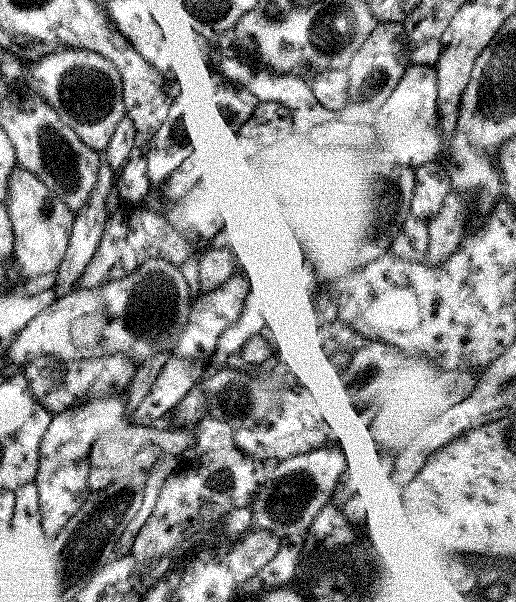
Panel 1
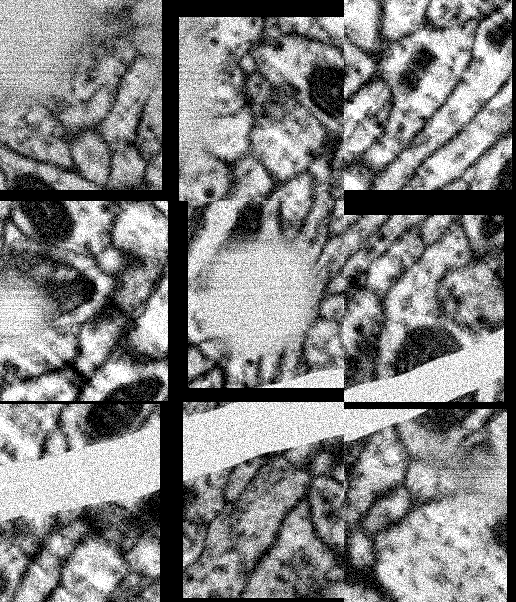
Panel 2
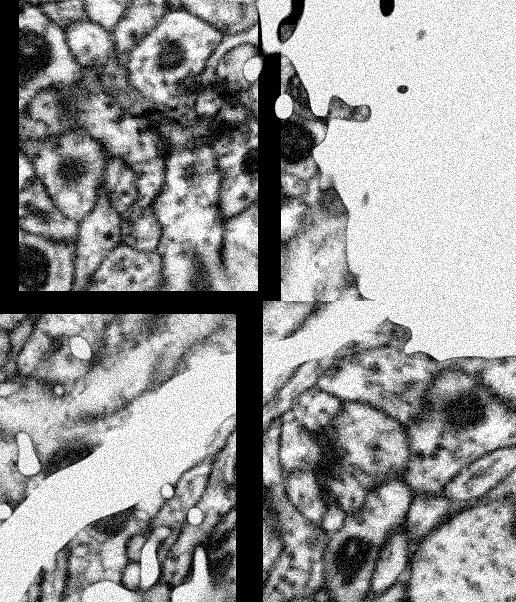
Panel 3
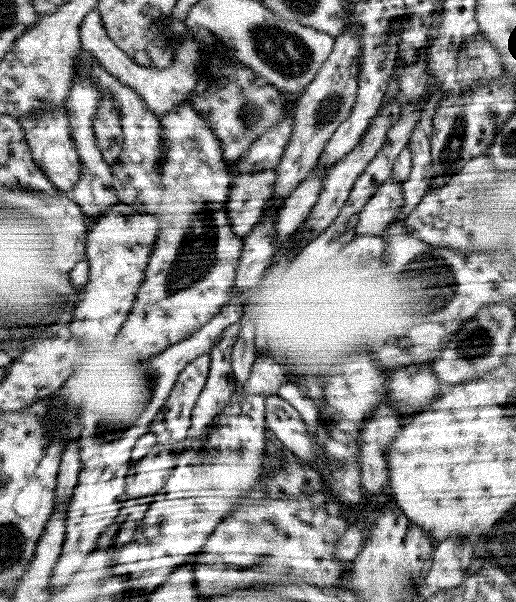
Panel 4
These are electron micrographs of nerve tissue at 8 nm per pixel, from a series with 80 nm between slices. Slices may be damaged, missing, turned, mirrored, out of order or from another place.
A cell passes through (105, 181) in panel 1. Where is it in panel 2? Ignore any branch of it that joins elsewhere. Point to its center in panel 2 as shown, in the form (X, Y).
(120, 130)

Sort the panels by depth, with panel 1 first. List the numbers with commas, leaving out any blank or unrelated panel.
1, 3, 4, 2

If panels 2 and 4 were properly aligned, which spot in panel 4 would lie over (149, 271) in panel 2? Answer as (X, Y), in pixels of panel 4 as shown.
(129, 265)

